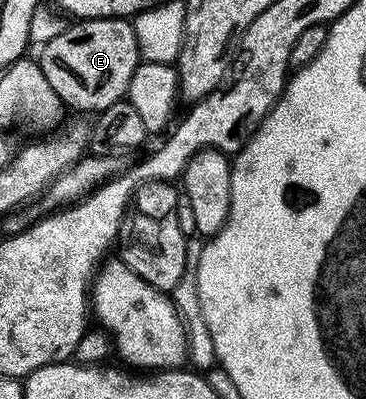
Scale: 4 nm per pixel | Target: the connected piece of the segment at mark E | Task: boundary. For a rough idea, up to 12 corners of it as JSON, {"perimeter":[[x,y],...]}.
{"perimeter":[[129,20],[78,21],[41,46],[67,110],[127,100],[143,64]]}

